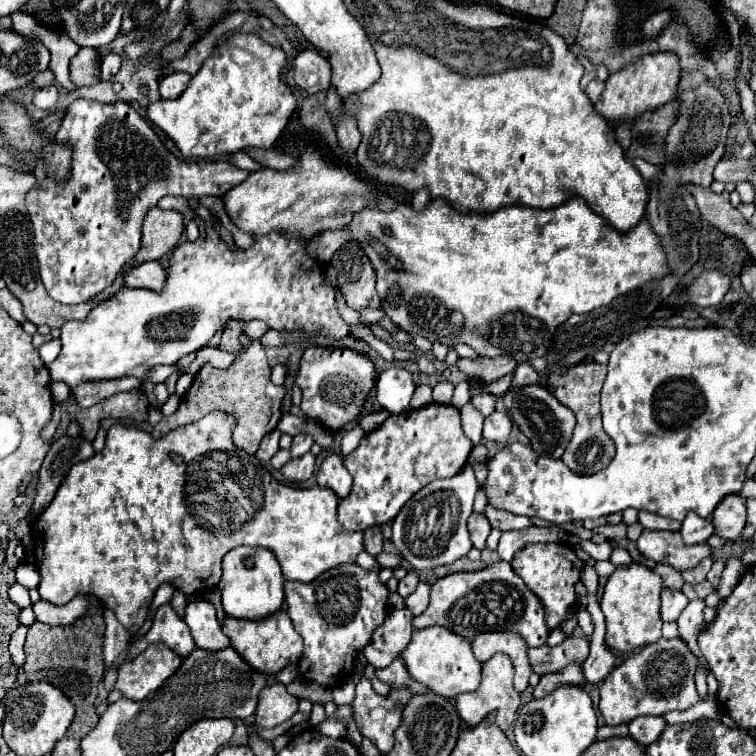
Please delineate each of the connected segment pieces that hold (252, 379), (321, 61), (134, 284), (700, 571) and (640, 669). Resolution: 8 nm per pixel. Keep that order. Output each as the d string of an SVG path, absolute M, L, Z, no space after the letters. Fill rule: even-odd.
M230 320L222 333L222 341L218 345L218 349L232 353L238 352L238 358L226 370L206 364L196 374L188 392L182 396L180 408L172 416L166 416L160 424L156 424L152 430L152 436L162 438L164 434L176 430L178 426L186 426L186 424L200 420L210 410L224 410L224 412L234 414L238 420L234 444L238 448L242 448L244 452L254 454L258 450L260 440L276 428L276 424L282 416L280 402L284 398L284 388L274 386L270 382L270 366L266 362L264 346L260 343L260 337L266 334L266 330L268 330L268 326L262 324L260 320L248 320L248 322L246 320ZM242 331L250 340L248 344L242 345L239 341Z
M304 50L294 60L294 80L308 94L326 92L330 88L332 68L318 50Z
M150 260L146 264L138 264L128 270L124 282L128 288L148 288L154 292L162 290L162 282L168 278L168 272L160 266L160 262Z
M704 558L696 568L684 570L684 572L682 572L682 576L684 576L684 580L686 580L686 582L690 582L690 584L698 584L698 582L702 582L702 580L706 578L706 574L708 574L710 566L712 566L712 558Z
M662 638L656 644L648 644L642 650L634 652L620 666L616 666L600 686L600 712L608 726L618 726L630 722L636 716L650 714L662 716L670 710L686 710L694 706L700 696L694 686L696 658L690 654L682 638L666 640Z

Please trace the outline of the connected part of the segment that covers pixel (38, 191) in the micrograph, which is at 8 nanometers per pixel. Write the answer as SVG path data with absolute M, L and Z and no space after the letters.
M76 100L68 106L66 116L56 132L58 144L72 148L72 164L66 180L46 176L44 182L26 194L26 208L34 226L34 250L40 264L40 278L46 292L62 304L80 304L92 300L96 294L106 290L122 268L138 254L140 228L146 212L158 204L164 196L196 198L202 196L224 196L228 188L238 186L250 176L230 162L208 162L208 160L178 160L174 158L150 124L126 102L102 104L96 100Z

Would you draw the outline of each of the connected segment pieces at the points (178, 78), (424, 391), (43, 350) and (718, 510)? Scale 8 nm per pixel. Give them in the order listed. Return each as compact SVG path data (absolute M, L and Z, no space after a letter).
M174 72L174 74L166 76L166 78L162 78L162 80L160 80L160 96L162 96L164 100L178 98L178 96L186 90L190 78L192 78L192 76L190 76L188 72Z
M422 384L414 390L412 400L410 400L410 408L422 408L426 404L432 402L432 386L430 384Z
M50 340L50 342L42 344L38 348L38 352L40 352L40 358L44 360L44 364L50 364L52 360L56 360L56 356L60 352L60 340Z
M740 494L724 496L724 502L720 502L712 512L712 522L720 538L728 542L738 540L746 524L746 498Z

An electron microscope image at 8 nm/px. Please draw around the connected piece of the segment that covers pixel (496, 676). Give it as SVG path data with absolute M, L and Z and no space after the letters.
M496 654L492 656L488 662L482 664L482 682L474 692L466 692L456 696L456 708L460 718L468 724L468 726L478 726L490 712L498 712L498 720L500 720L500 728L506 732L510 728L510 724L516 718L518 706L520 706L520 694L514 690L512 686L512 662L508 656L504 654Z

